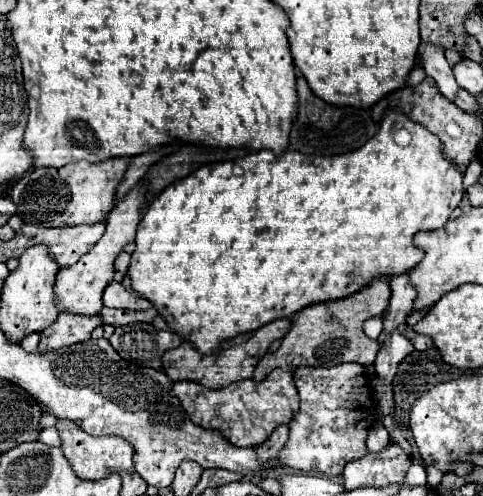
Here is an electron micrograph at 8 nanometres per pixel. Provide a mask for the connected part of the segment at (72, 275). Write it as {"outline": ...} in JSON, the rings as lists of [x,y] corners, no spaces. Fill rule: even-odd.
{"outline":[[[137,185],[111,213],[109,213],[109,223],[105,229],[105,235],[95,243],[95,247],[81,257],[81,261],[69,269],[59,269],[57,281],[55,281],[55,305],[59,305],[59,311],[75,313],[75,315],[97,315],[103,307],[101,295],[105,287],[113,281],[113,261],[115,257],[123,251],[123,247],[135,239],[137,225],[143,217],[143,197],[145,189]]]}

